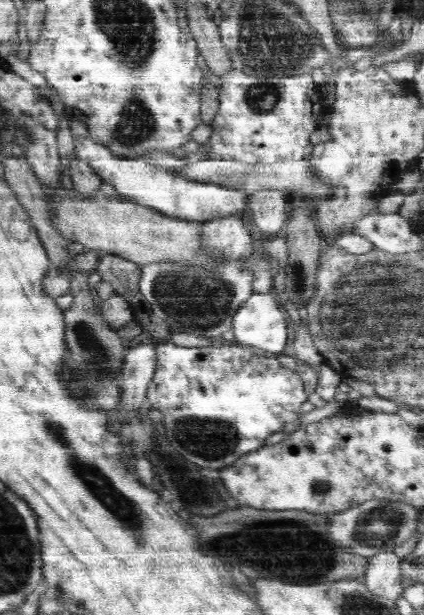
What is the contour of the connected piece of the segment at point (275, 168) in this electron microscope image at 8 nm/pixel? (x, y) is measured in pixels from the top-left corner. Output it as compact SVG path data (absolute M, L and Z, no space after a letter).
M204 159L194 163L187 163L183 168L173 171L175 175L187 177L193 181L204 181L207 183L215 183L223 185L230 189L245 191L245 193L253 194L259 190L279 190L287 193L288 197L312 196L312 198L327 198L331 194L333 187L325 183L321 183L317 179L317 175L313 173L313 167L307 159L300 161L281 160L271 164L249 164L240 160L213 160Z

